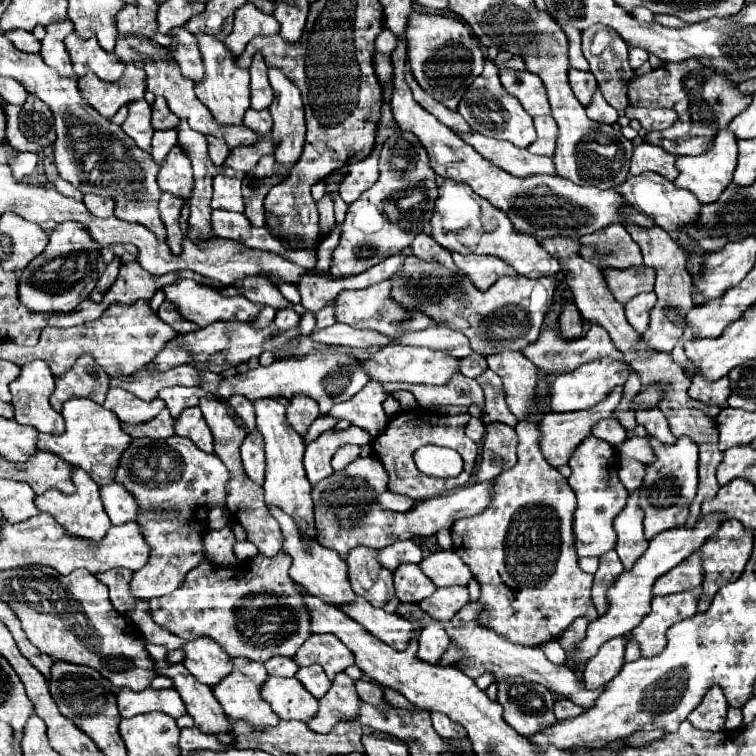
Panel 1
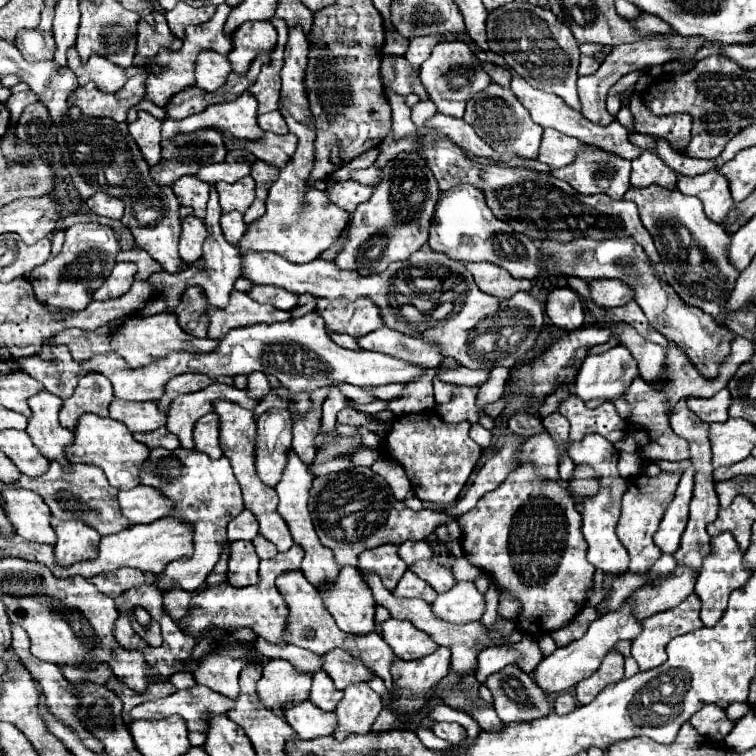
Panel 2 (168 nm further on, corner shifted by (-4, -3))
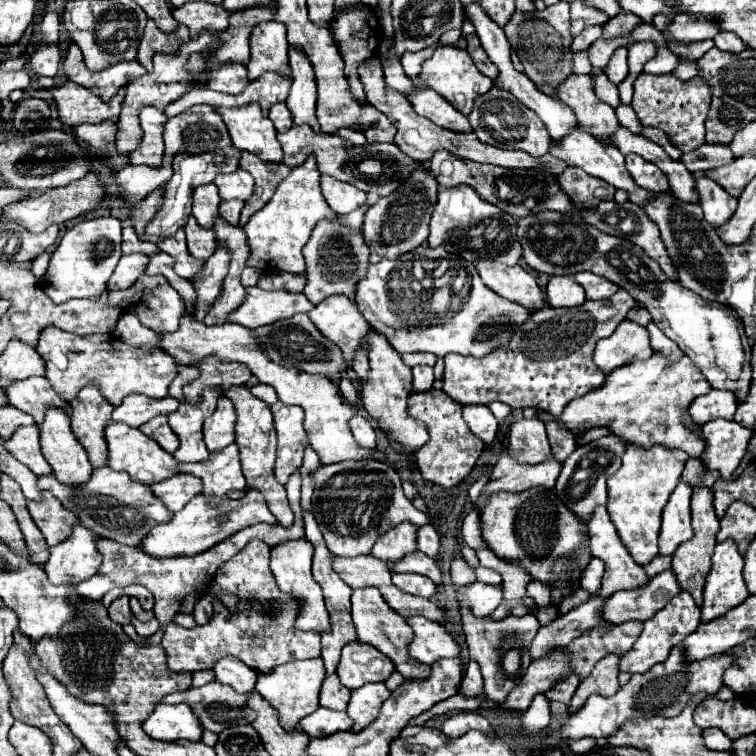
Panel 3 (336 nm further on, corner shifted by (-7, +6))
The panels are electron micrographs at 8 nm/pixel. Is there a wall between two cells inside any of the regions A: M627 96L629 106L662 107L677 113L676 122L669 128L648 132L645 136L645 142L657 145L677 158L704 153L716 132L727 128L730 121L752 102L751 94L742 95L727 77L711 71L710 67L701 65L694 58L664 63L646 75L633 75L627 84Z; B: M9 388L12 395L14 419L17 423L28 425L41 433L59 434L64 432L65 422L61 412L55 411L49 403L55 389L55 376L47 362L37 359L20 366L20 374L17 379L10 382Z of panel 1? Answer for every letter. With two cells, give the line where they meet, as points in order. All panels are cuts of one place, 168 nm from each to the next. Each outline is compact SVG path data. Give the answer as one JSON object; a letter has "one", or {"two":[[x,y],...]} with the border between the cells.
{"A":"one","B":"one"}

